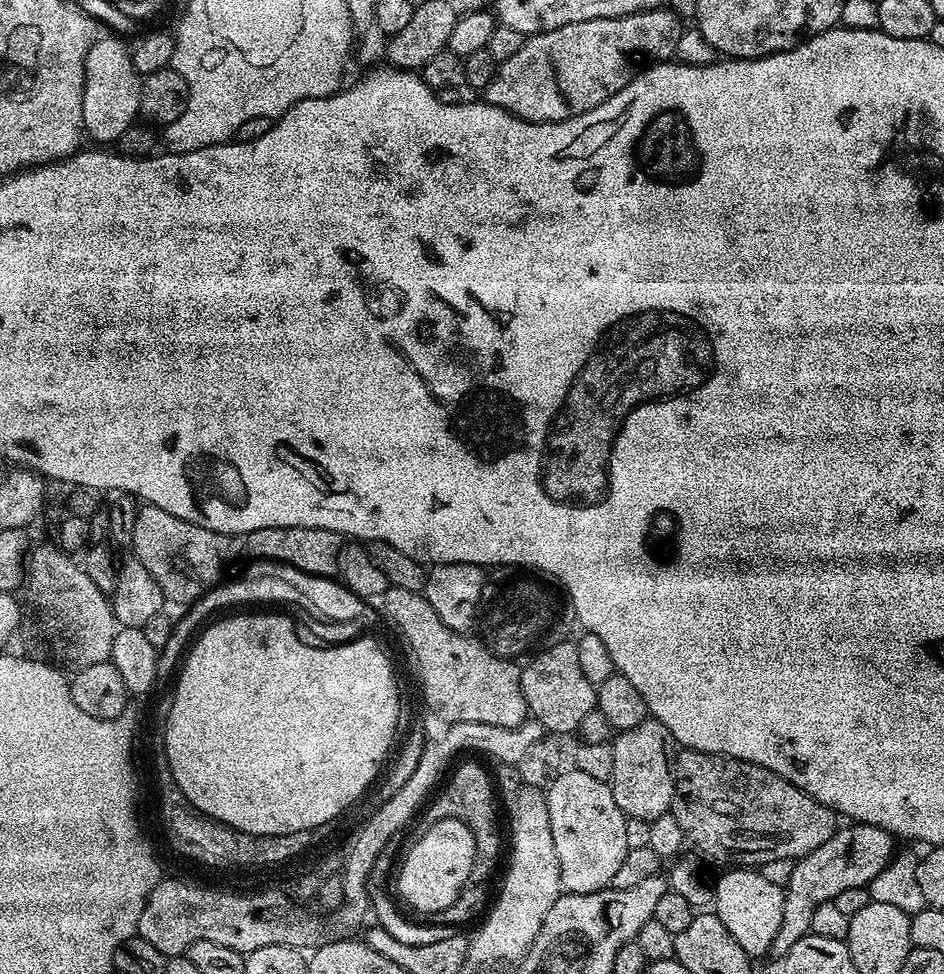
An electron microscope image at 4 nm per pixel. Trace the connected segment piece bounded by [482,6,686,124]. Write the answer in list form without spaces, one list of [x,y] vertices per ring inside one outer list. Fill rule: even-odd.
[[[671,7],[651,8],[618,18],[590,18],[590,22],[570,22],[549,32],[537,32],[527,37],[522,50],[499,61],[494,78],[482,89],[487,103],[535,124],[553,124],[594,110],[618,90],[622,90],[642,69],[671,61],[676,54],[678,38],[686,31],[685,25],[670,10]]]

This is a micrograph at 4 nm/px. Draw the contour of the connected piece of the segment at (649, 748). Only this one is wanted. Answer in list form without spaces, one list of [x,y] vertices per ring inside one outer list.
[[[646,719],[638,726],[619,733],[611,741],[614,750],[614,774],[610,787],[614,802],[627,818],[642,818],[651,821],[663,812],[669,811],[676,793],[676,774],[674,771],[674,741],[670,730],[662,722]]]

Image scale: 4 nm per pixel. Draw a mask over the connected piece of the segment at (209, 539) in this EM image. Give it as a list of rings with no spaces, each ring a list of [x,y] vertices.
[[[144,504],[132,520],[131,551],[150,569],[152,577],[160,583],[165,593],[177,592],[180,596],[197,598],[206,595],[221,583],[224,563],[233,541],[221,532],[206,530],[194,522],[174,518],[153,504]]]

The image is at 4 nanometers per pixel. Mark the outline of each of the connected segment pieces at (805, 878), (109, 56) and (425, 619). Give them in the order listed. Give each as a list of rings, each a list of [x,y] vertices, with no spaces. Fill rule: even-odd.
[[[848,822],[837,827],[835,834],[822,842],[818,850],[810,850],[791,865],[792,873],[788,876],[788,884],[783,885],[784,905],[782,906],[782,926],[778,926],[778,934],[772,943],[771,955],[783,958],[804,936],[810,933],[810,917],[814,910],[822,906],[829,898],[842,894],[842,890],[868,888],[876,879],[876,875],[890,863],[897,851],[897,837],[886,830],[869,824]]]
[[[108,36],[98,38],[90,46],[84,63],[84,93],[82,94],[82,118],[84,119],[84,130],[89,137],[97,140],[97,145],[108,146],[115,142],[126,130],[137,123],[140,116],[140,82],[141,76],[134,70],[132,53],[129,45]]]
[[[390,586],[382,603],[389,622],[408,639],[407,647],[422,672],[424,697],[429,703],[427,711],[433,717],[449,724],[485,724],[493,730],[498,726],[516,728],[529,719],[522,686],[516,685],[516,671],[509,664],[500,664],[487,656],[484,642],[471,640],[471,635],[455,632],[443,624],[421,593]]]

